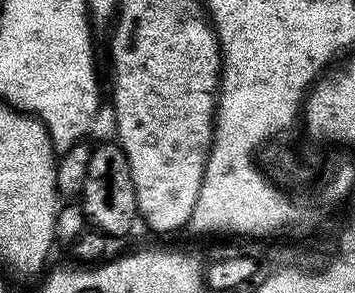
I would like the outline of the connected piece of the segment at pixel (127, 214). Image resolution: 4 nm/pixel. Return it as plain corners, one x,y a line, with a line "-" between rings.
110,140
102,146
99,144
93,146
91,161
87,167
87,180
83,180
79,204
85,213
86,223
100,234
106,234
111,240
117,240
124,234
131,233
133,225
138,225
135,183
131,180
127,156
116,141

